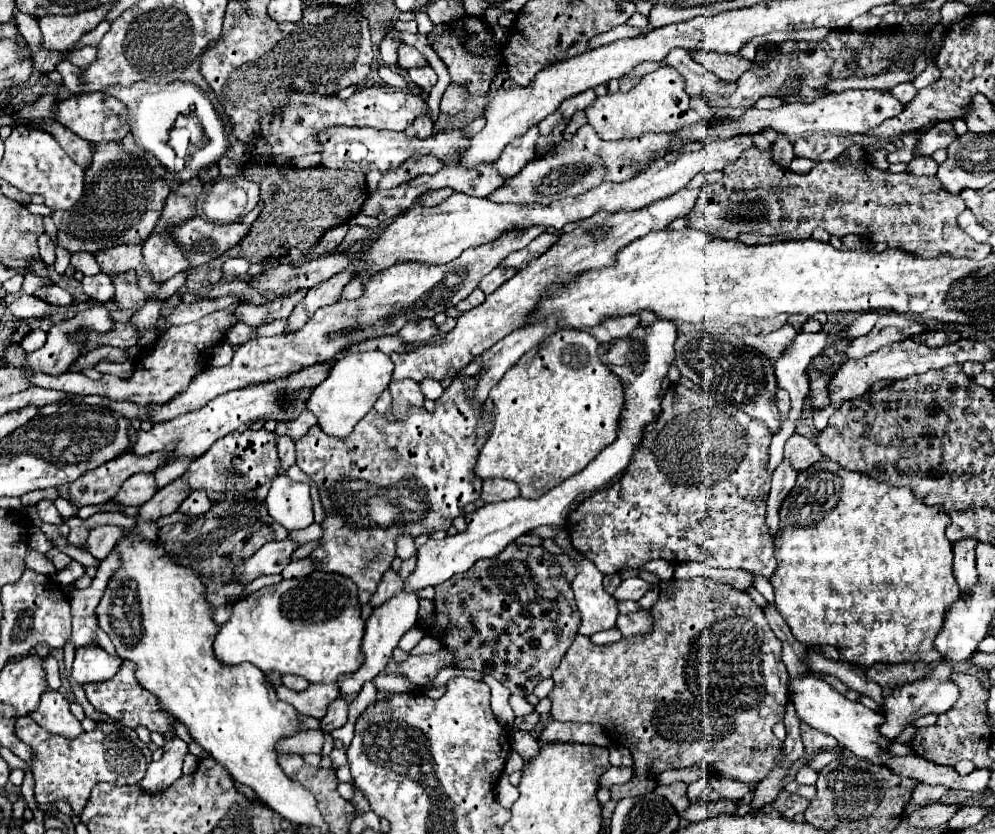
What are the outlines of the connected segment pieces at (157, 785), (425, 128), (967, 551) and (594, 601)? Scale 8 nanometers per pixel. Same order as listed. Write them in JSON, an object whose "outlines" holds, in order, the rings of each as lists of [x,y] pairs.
{"outlines":[[[[174,736],[164,746],[164,756],[158,762],[148,764],[146,776],[138,782],[138,786],[148,794],[160,794],[182,776],[182,760],[186,754],[188,754],[186,742]]],[[[422,116],[422,118],[414,120],[414,124],[410,124],[410,128],[404,130],[404,134],[408,138],[420,138],[420,140],[430,138],[432,136],[432,122],[430,122],[430,118]]],[[[966,538],[954,544],[954,578],[960,586],[962,596],[970,596],[970,588],[976,584],[978,574],[976,574],[976,540]]],[[[558,530],[558,534],[552,538],[562,550],[564,554],[574,562],[578,574],[576,578],[572,580],[572,590],[574,590],[574,596],[576,596],[576,606],[582,614],[582,622],[580,622],[580,628],[578,628],[578,634],[582,636],[592,636],[600,630],[608,630],[608,628],[614,628],[616,626],[616,618],[618,618],[618,608],[616,608],[616,600],[614,596],[606,594],[604,588],[602,588],[602,572],[598,572],[596,564],[592,560],[586,560],[586,556],[582,556],[578,550],[574,550],[574,546],[570,544],[570,536],[566,530]]]]}

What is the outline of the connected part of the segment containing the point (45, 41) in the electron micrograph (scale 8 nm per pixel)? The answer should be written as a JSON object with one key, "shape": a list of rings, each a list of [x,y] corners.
{"shape":[[[110,6],[94,8],[90,12],[78,12],[74,16],[44,16],[38,20],[42,30],[42,48],[44,50],[68,50],[72,48],[86,32],[94,30],[106,16]]]}

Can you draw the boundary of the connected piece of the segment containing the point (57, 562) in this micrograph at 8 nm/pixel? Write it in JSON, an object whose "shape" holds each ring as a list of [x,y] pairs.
{"shape":[[[50,548],[48,552],[46,552],[46,556],[54,562],[54,566],[58,568],[58,570],[62,570],[62,568],[66,568],[70,562],[72,562],[72,558],[66,554],[66,552],[62,552],[60,548]]]}

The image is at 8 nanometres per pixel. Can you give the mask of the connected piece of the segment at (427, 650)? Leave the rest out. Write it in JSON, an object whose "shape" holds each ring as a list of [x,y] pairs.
{"shape":[[[422,638],[416,646],[414,646],[414,650],[410,652],[410,654],[434,654],[434,652],[438,652],[442,648],[442,644],[438,642],[438,640],[434,640],[434,638]]]}

